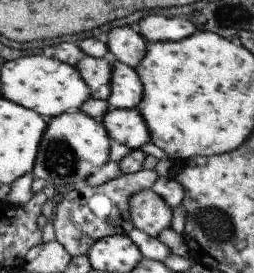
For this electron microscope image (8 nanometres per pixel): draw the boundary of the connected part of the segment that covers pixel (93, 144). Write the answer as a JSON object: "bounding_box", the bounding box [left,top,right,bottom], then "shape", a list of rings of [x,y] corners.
{"bounding_box":[34,110,113,187],"shape":[[[79,110],[69,111],[48,120],[48,130],[37,155],[34,173],[43,178],[47,185],[76,187],[86,184],[96,169],[100,169],[109,161],[109,148],[113,142],[105,125],[91,115]]]}

